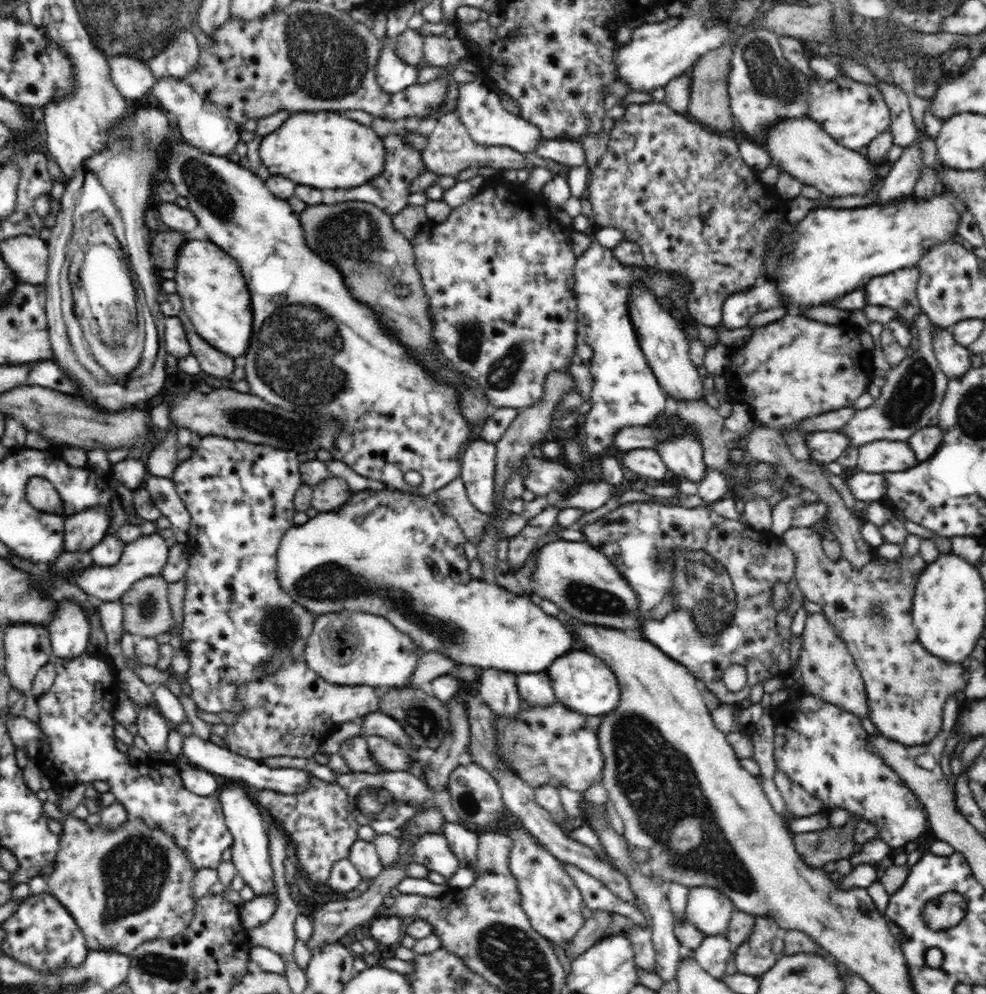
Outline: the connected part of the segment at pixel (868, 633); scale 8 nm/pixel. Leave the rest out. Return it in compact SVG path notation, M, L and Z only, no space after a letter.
M790 528L781 539L794 553L795 577L804 598L820 605L820 611L834 631L846 643L858 671L860 671L867 694L869 719L887 739L906 746L920 746L932 742L942 729L942 713L952 694L962 691L969 679L969 670L961 664L943 662L926 648L918 638L913 625L913 598L917 578L928 563L917 553L908 558L889 560L874 556L868 564L856 570L841 557L832 561L822 550L821 537L811 528Z

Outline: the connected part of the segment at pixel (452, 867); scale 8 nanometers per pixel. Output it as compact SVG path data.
M442 832L420 835L413 840L412 848L414 863L422 864L429 872L440 873L446 881L450 880L461 866Z

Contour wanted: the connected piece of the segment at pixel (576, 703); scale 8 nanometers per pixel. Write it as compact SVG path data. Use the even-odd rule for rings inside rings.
M582 650L568 651L554 659L545 671L556 698L567 708L584 715L604 716L618 706L620 691L618 679L606 662Z

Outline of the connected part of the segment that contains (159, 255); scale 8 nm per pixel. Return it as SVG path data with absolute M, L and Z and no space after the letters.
M162 230L155 233L149 244L151 259L157 268L174 269L175 258L180 248L186 244L184 233L174 230Z

